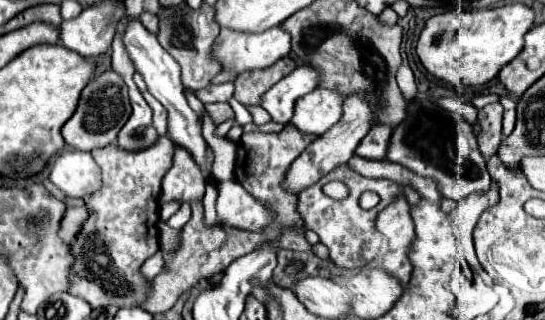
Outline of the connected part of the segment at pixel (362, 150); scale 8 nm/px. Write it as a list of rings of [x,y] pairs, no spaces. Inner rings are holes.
[[[373,126],[357,146],[355,154],[369,160],[383,160],[389,148],[389,138],[391,138],[389,126]]]

